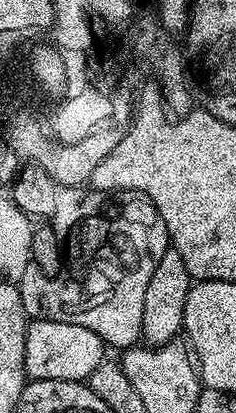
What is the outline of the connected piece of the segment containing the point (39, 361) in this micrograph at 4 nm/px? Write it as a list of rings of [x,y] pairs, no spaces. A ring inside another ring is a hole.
[[[32,320],[25,335],[24,374],[30,380],[65,379],[86,382],[105,359],[105,346],[97,331],[81,327],[77,323]]]

